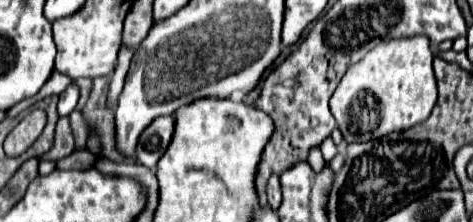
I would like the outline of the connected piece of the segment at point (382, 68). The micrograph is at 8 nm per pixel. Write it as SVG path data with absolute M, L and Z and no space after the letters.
M413 36L405 40L383 42L377 48L373 48L365 58L361 58L357 64L353 64L347 70L347 74L341 78L337 90L329 100L331 112L339 124L345 142L369 142L369 140L383 138L391 132L409 130L425 122L437 102L437 86L435 86L431 62L433 62L433 52L429 48L429 38Z

